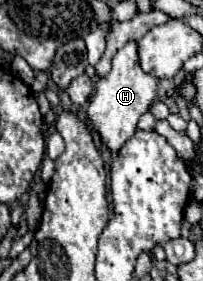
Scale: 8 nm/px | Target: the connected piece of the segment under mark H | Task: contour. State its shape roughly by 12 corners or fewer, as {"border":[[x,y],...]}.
{"border":[[136,42],[112,58],[86,116],[112,154],[156,98]]}

